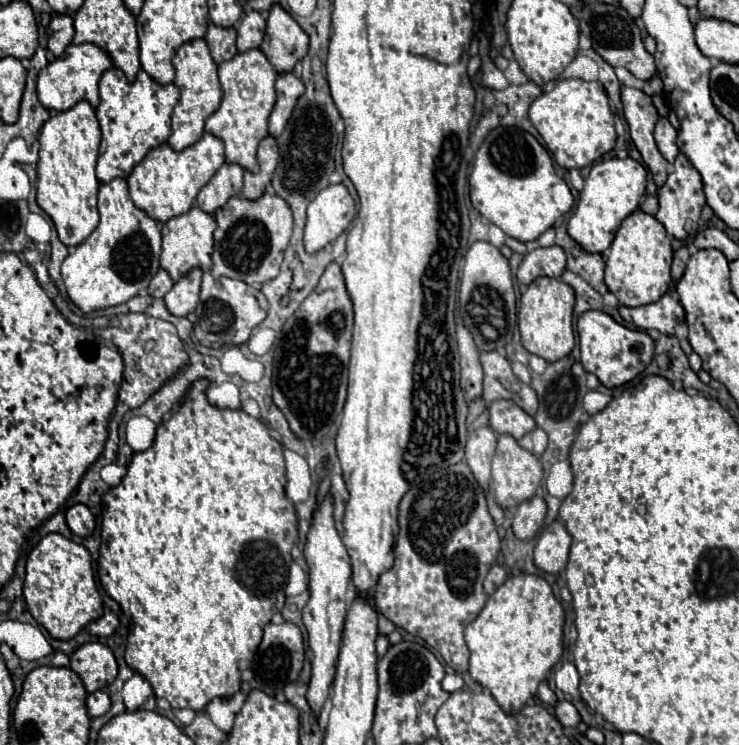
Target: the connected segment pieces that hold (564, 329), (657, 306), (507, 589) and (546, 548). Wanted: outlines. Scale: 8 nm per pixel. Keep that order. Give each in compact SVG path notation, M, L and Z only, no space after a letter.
M541 276L533 280L533 284L527 286L527 290L521 294L519 302L519 332L521 332L521 344L531 352L547 362L555 362L565 358L573 346L573 304L575 304L575 292L571 286L557 278Z
M671 294L661 296L657 302L643 304L637 308L617 306L621 318L641 330L659 330L661 334L673 334L675 326L683 318L683 306Z
M535 574L511 576L503 586L497 588L493 596L489 596L477 620L465 628L465 642L471 652L469 658L471 678L479 682L483 688L487 688L507 714L517 714L527 704L527 700L537 694L537 686L559 662L563 654L563 622L565 622L563 606L553 596L551 586L541 576Z
M555 520L543 530L543 534L537 540L535 556L533 556L535 566L541 572L549 572L549 574L563 572L567 566L569 546L571 546L569 532L559 520Z

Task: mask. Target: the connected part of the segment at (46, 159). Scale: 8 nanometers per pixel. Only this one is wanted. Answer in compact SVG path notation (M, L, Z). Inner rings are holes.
M79 102L71 110L51 116L39 134L39 162L37 162L37 204L53 220L59 240L65 246L79 246L99 224L95 162L99 154L101 130L95 110L89 102Z

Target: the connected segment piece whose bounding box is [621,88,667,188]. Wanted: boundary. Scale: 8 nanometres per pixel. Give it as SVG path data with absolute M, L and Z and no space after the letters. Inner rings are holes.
M623 88L621 100L625 106L625 118L629 122L633 144L637 146L647 168L651 170L657 188L661 188L667 180L667 160L657 150L657 144L653 138L653 130L659 120L657 108L653 106L647 94L635 88Z

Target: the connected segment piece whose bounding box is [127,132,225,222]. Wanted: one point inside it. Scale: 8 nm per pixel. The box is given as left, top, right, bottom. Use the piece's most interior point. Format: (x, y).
(166, 183)

